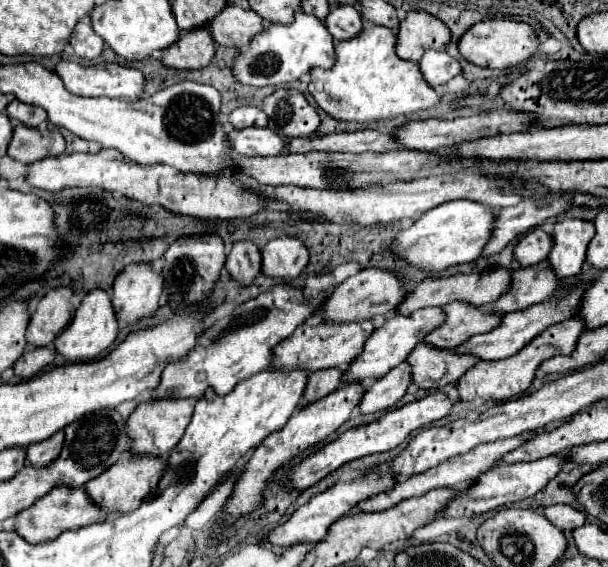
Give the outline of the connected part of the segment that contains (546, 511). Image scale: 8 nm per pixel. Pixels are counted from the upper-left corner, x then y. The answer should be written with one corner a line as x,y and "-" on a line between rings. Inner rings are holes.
550,505
550,507
544,507
542,515
548,521
552,521
558,529
562,529
562,531
572,531
572,529
576,529
576,527
586,523
584,513
576,511
570,505

